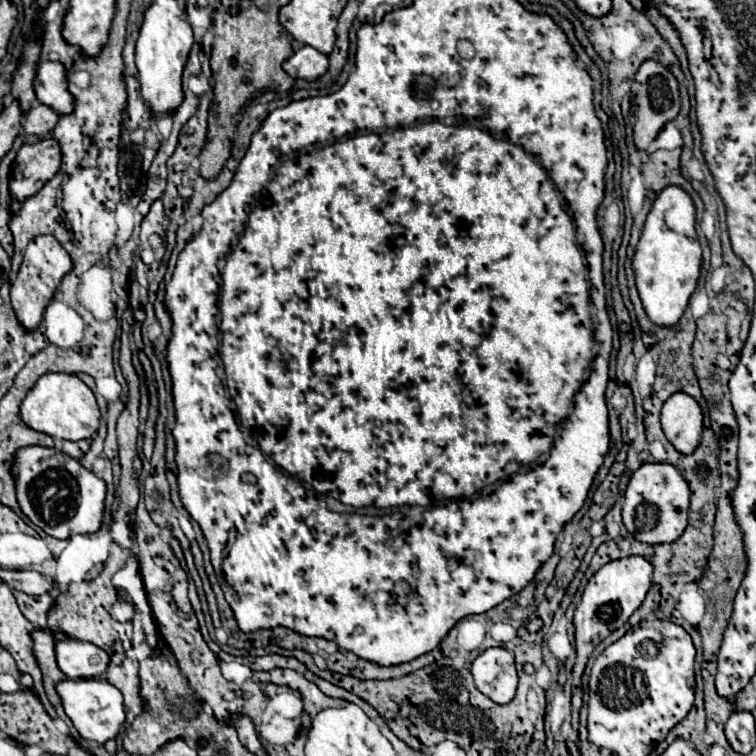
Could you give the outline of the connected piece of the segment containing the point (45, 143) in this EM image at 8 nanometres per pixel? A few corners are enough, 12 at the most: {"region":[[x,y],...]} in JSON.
{"region":[[47,136],[23,144],[11,194],[27,200],[55,176],[61,148]]}

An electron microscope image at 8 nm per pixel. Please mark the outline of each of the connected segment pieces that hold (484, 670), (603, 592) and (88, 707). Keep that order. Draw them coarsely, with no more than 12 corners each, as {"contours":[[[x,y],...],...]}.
{"contours":[[[487,648],[471,664],[475,686],[493,702],[515,696],[513,652]],[[613,560],[591,576],[573,614],[573,680],[641,606],[653,566]],[[63,680],[57,692],[85,740],[115,740],[123,694],[107,680]]]}

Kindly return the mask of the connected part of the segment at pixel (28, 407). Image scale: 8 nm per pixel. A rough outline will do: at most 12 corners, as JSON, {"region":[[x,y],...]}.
{"region":[[75,374],[41,376],[23,400],[29,428],[93,438],[95,394]]}

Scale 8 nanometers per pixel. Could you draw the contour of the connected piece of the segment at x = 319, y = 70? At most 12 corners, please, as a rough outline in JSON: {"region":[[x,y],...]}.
{"region":[[303,46],[285,64],[291,78],[317,80],[329,68],[325,54]]}

